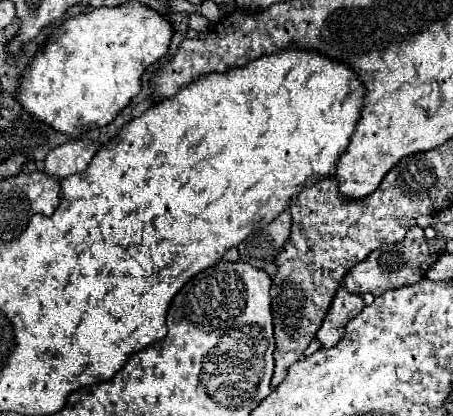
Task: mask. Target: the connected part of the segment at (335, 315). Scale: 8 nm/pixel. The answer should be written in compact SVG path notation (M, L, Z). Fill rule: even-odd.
M339 286L329 306L329 312L317 332L317 340L321 342L321 348L335 346L345 334L345 324L353 320L363 310L363 306L365 304L359 294L349 294L347 290L343 290L343 286Z

